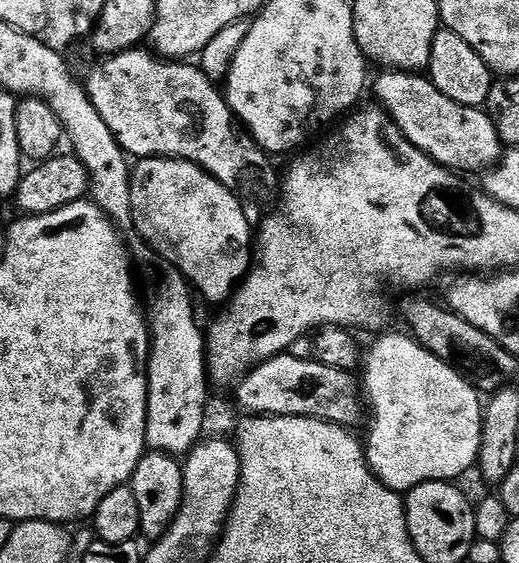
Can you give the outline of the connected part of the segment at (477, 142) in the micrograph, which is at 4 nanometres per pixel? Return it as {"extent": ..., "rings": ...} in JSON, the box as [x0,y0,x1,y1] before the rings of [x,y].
{"extent":[376,70,502,173],"rings":[[[384,70],[379,74],[381,76],[376,80],[376,96],[380,99],[379,107],[400,128],[400,133],[415,148],[426,153],[431,160],[435,160],[438,164],[443,164],[449,170],[459,170],[463,173],[462,171],[472,172],[475,168],[480,168],[479,170],[487,169],[500,159],[502,155],[502,141],[487,111],[471,108],[470,106],[462,106],[458,102],[446,98],[446,94],[438,91],[431,80],[423,75],[399,70]]]}

